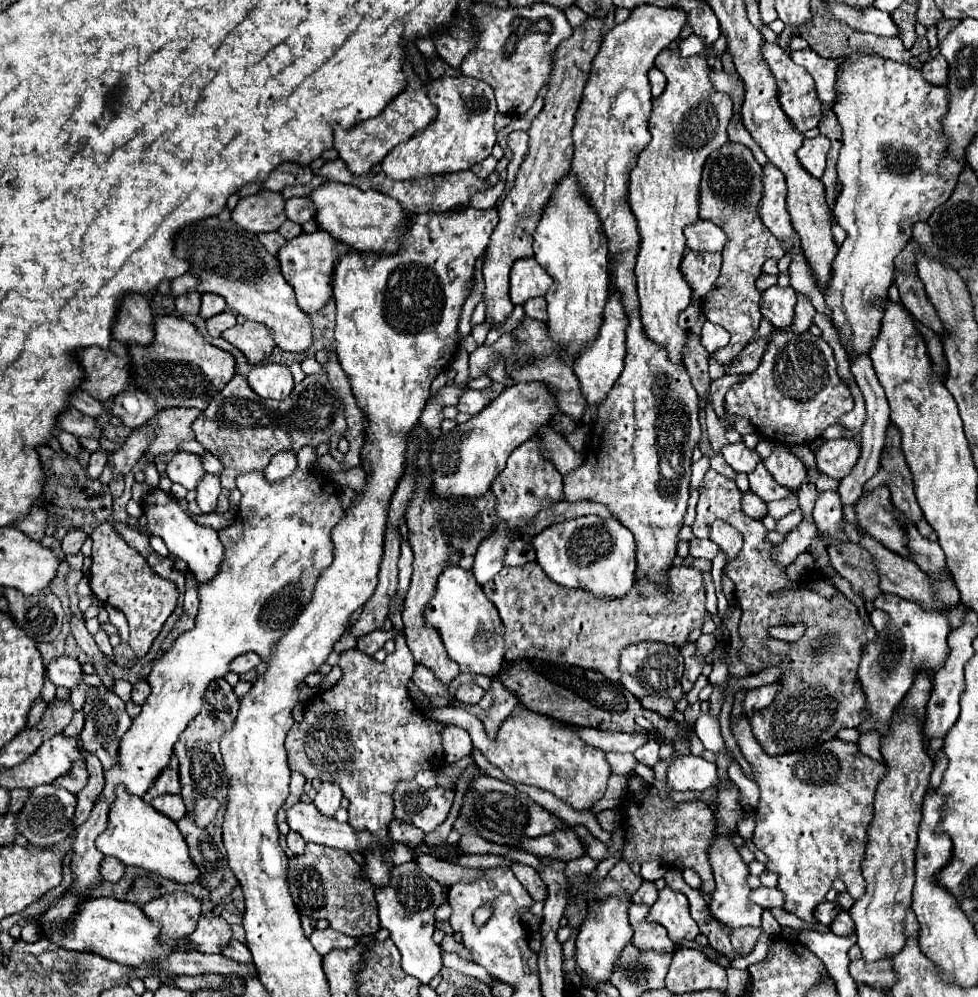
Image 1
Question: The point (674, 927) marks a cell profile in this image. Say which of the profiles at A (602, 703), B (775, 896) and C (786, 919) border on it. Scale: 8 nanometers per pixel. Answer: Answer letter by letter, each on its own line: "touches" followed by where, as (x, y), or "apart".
A: apart
B: apart
C: apart

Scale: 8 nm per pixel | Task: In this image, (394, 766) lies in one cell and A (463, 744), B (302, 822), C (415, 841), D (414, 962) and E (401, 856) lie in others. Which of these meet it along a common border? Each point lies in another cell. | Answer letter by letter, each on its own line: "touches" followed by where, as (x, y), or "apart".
A: touches (442, 745)
B: touches (364, 831)
C: touches (388, 831)
D: touches (389, 880)
E: touches (389, 857)

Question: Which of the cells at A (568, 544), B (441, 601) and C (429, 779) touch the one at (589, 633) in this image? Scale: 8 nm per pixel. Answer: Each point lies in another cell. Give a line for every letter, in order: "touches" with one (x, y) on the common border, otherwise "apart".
A: touches (580, 587)
B: touches (500, 620)
C: apart

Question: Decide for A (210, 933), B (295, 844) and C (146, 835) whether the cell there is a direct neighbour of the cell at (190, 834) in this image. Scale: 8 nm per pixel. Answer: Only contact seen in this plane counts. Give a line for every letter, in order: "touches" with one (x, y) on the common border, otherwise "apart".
A: apart
B: apart
C: touches (188, 850)

